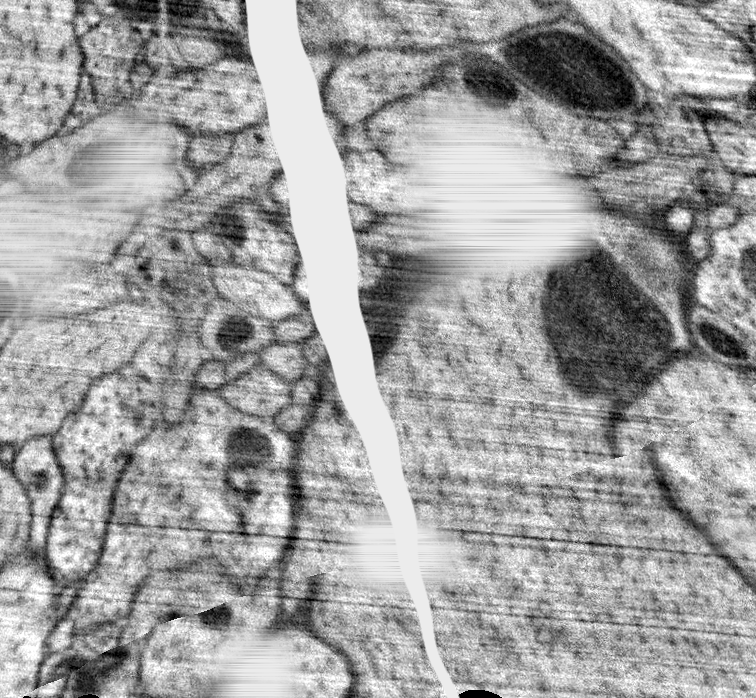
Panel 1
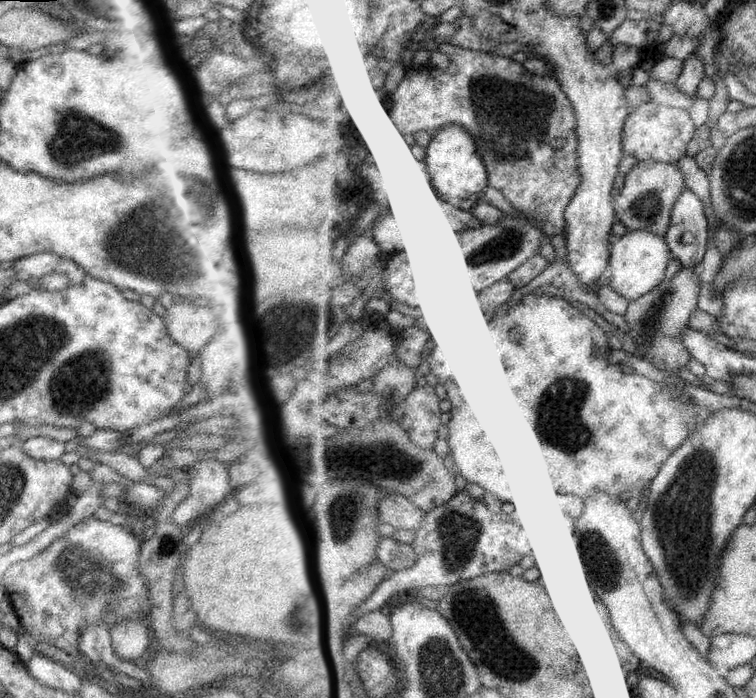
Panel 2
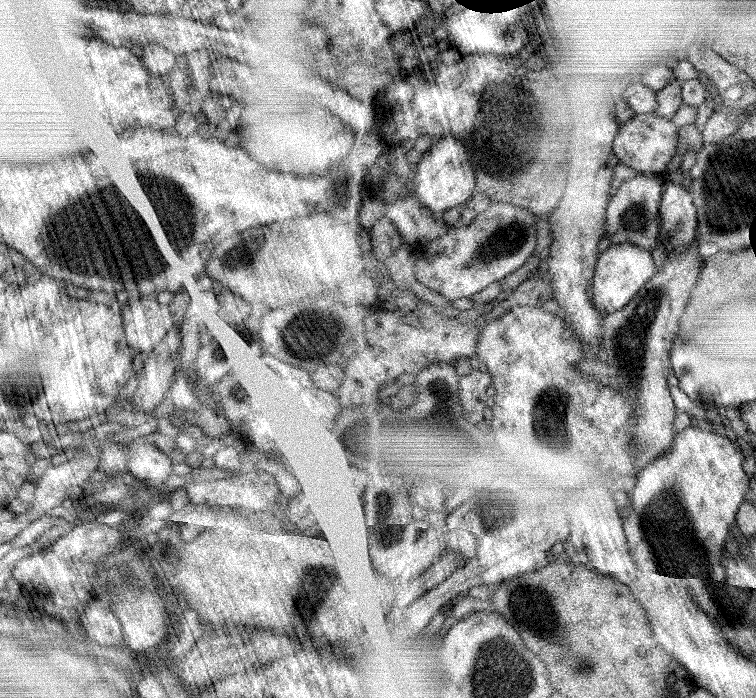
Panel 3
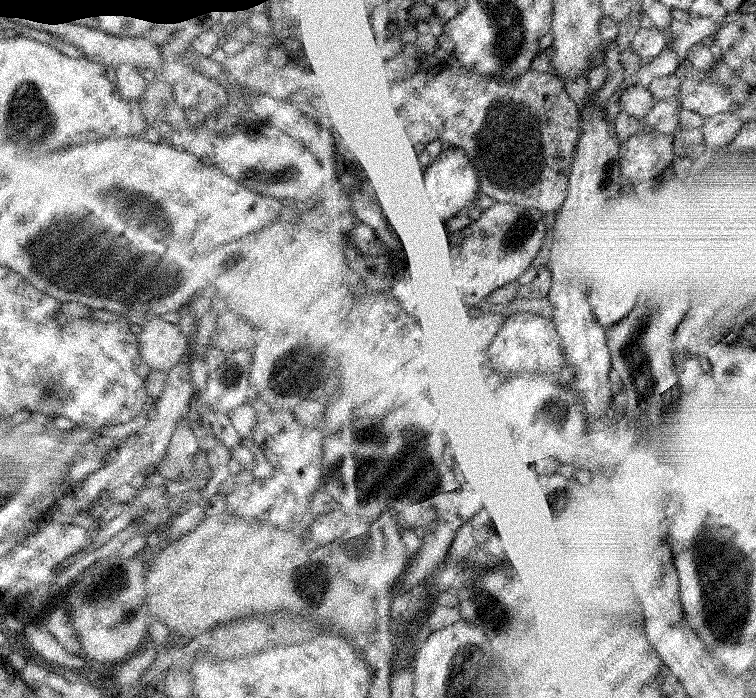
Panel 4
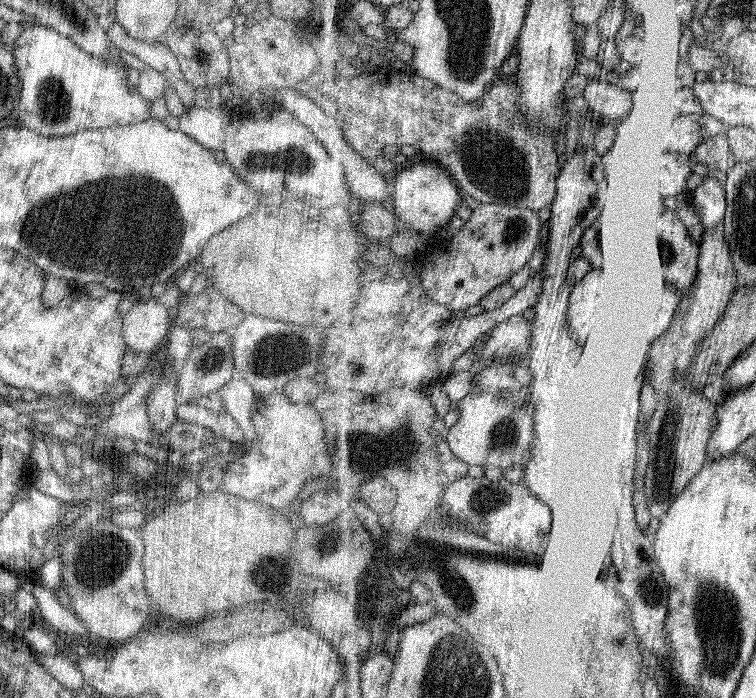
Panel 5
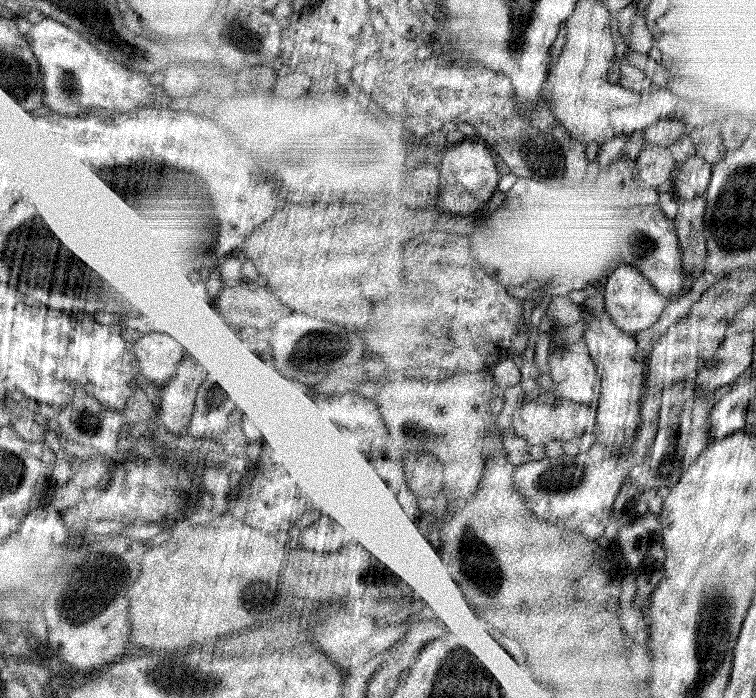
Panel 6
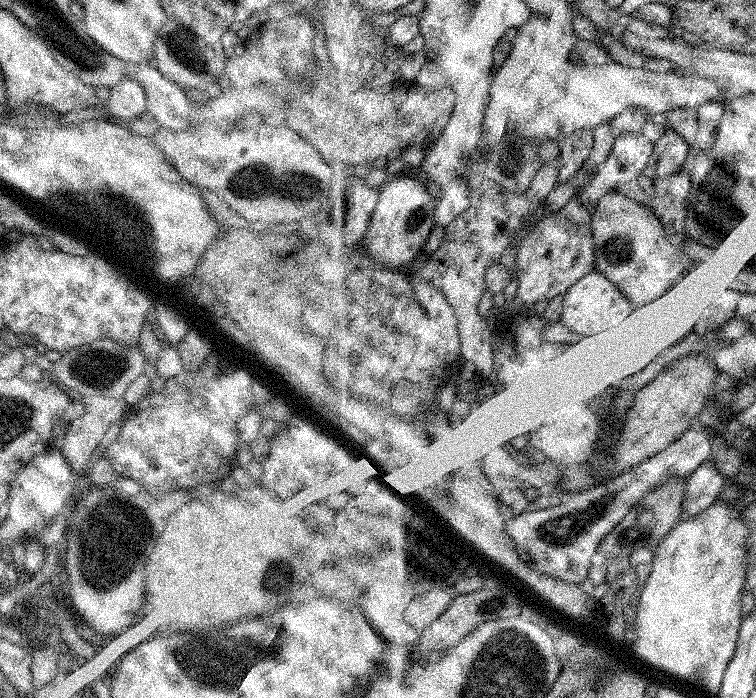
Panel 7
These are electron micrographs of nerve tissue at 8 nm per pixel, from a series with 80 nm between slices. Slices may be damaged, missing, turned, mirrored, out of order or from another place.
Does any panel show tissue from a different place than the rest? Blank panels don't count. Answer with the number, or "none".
1

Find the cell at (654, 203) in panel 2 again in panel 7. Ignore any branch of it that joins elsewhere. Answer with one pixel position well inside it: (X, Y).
(630, 246)

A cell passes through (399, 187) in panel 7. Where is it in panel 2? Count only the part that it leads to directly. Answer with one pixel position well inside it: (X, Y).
(455, 162)

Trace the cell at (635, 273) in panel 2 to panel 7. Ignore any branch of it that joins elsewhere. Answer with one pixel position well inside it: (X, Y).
(595, 307)

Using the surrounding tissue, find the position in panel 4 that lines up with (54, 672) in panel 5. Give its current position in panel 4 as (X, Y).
(38, 695)

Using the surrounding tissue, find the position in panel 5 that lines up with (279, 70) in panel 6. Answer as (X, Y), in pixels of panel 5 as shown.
(226, 85)

